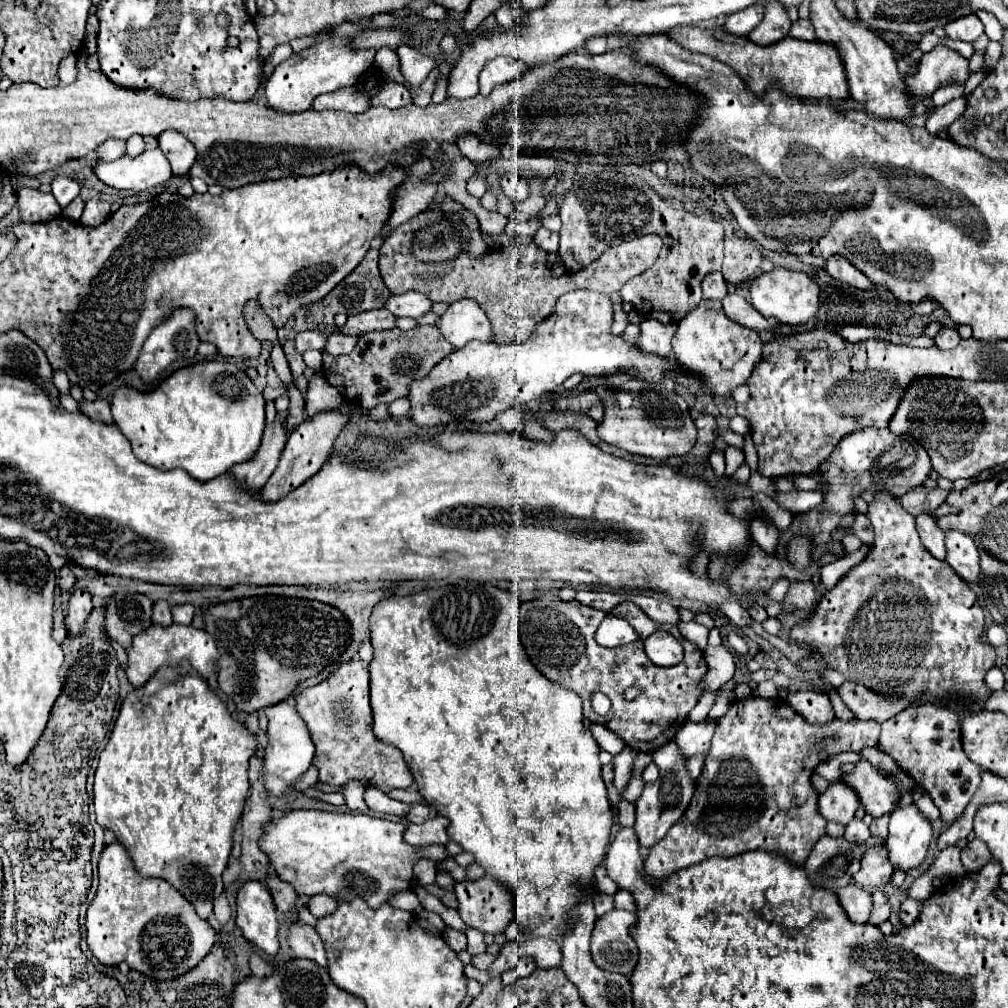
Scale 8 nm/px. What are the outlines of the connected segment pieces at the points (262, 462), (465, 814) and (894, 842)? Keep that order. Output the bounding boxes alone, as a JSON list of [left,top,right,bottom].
[[230,411,288,491],[370,581,614,939],[886,803,932,871]]

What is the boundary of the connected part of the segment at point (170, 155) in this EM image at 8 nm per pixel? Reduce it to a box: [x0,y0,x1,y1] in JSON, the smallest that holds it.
[158,129,196,175]

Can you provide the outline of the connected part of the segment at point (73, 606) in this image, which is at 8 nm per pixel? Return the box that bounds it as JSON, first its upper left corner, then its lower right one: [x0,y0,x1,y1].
[66,589,92,635]

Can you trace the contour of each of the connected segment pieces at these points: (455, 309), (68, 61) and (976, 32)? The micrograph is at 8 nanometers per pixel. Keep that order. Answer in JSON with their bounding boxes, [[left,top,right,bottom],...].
[[436,299,492,349],[60,55,78,83],[944,15,984,41]]

